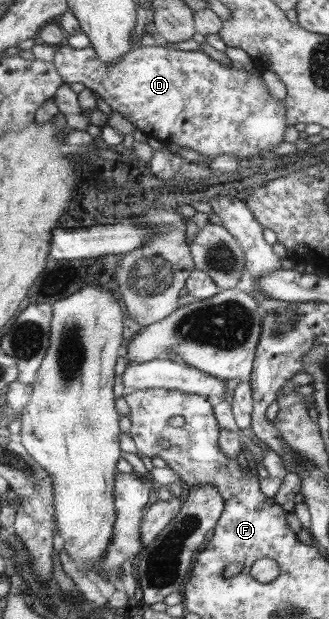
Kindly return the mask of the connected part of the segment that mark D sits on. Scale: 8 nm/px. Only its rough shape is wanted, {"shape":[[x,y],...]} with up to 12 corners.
{"shape":[[55,47],[146,136],[260,157],[285,142],[286,103],[262,70],[201,49],[136,47],[106,64]]}

